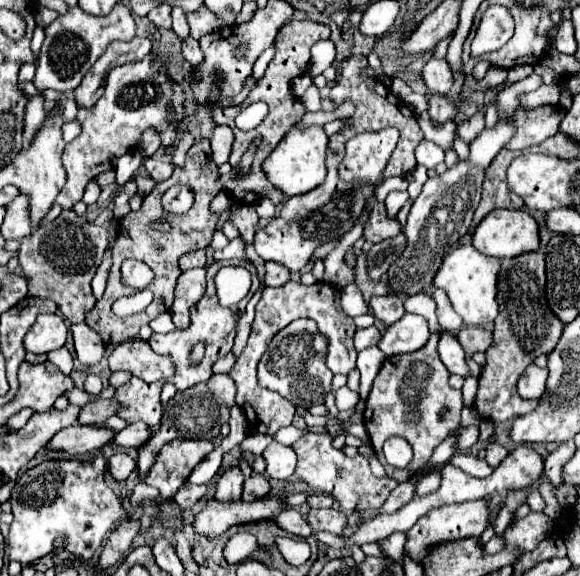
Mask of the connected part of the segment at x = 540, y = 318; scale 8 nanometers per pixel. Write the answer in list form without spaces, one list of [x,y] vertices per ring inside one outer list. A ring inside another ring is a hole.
[[[541,249],[523,253],[521,257],[501,259],[501,281],[497,287],[499,317],[493,329],[493,345],[485,351],[485,365],[479,375],[479,389],[473,401],[477,413],[493,423],[509,421],[513,417],[531,413],[537,401],[523,399],[517,393],[517,379],[527,365],[539,355],[547,355],[555,349],[563,323],[553,315],[545,299],[545,253]]]

